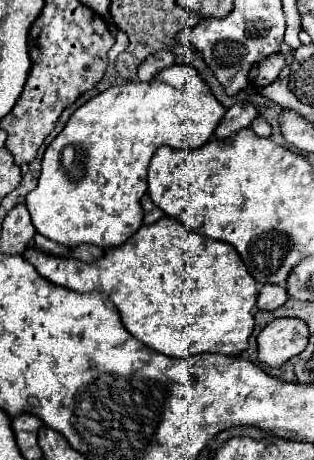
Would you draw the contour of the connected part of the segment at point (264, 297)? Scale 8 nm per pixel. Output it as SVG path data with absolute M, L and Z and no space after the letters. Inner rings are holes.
M263 284L263 288L259 290L257 296L257 306L261 310L275 310L279 306L283 306L287 302L289 294L283 286L275 286L275 284Z

